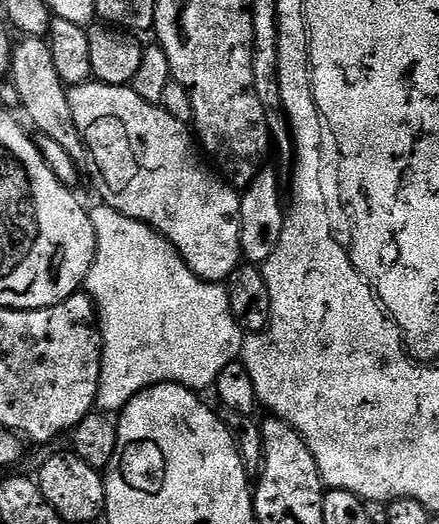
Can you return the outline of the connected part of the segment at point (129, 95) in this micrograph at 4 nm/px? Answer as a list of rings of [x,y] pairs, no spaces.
[[[91,79],[84,85],[73,86],[69,95],[72,119],[76,119],[76,127],[86,145],[89,160],[92,165],[94,161],[98,168],[98,193],[104,204],[151,225],[159,235],[174,244],[176,251],[196,276],[219,283],[230,278],[232,271],[243,260],[240,243],[242,198],[239,190],[223,180],[199,156],[188,126],[180,123],[180,119],[169,117],[159,106],[140,99],[132,87],[127,88],[125,85],[103,85],[101,81]]]

